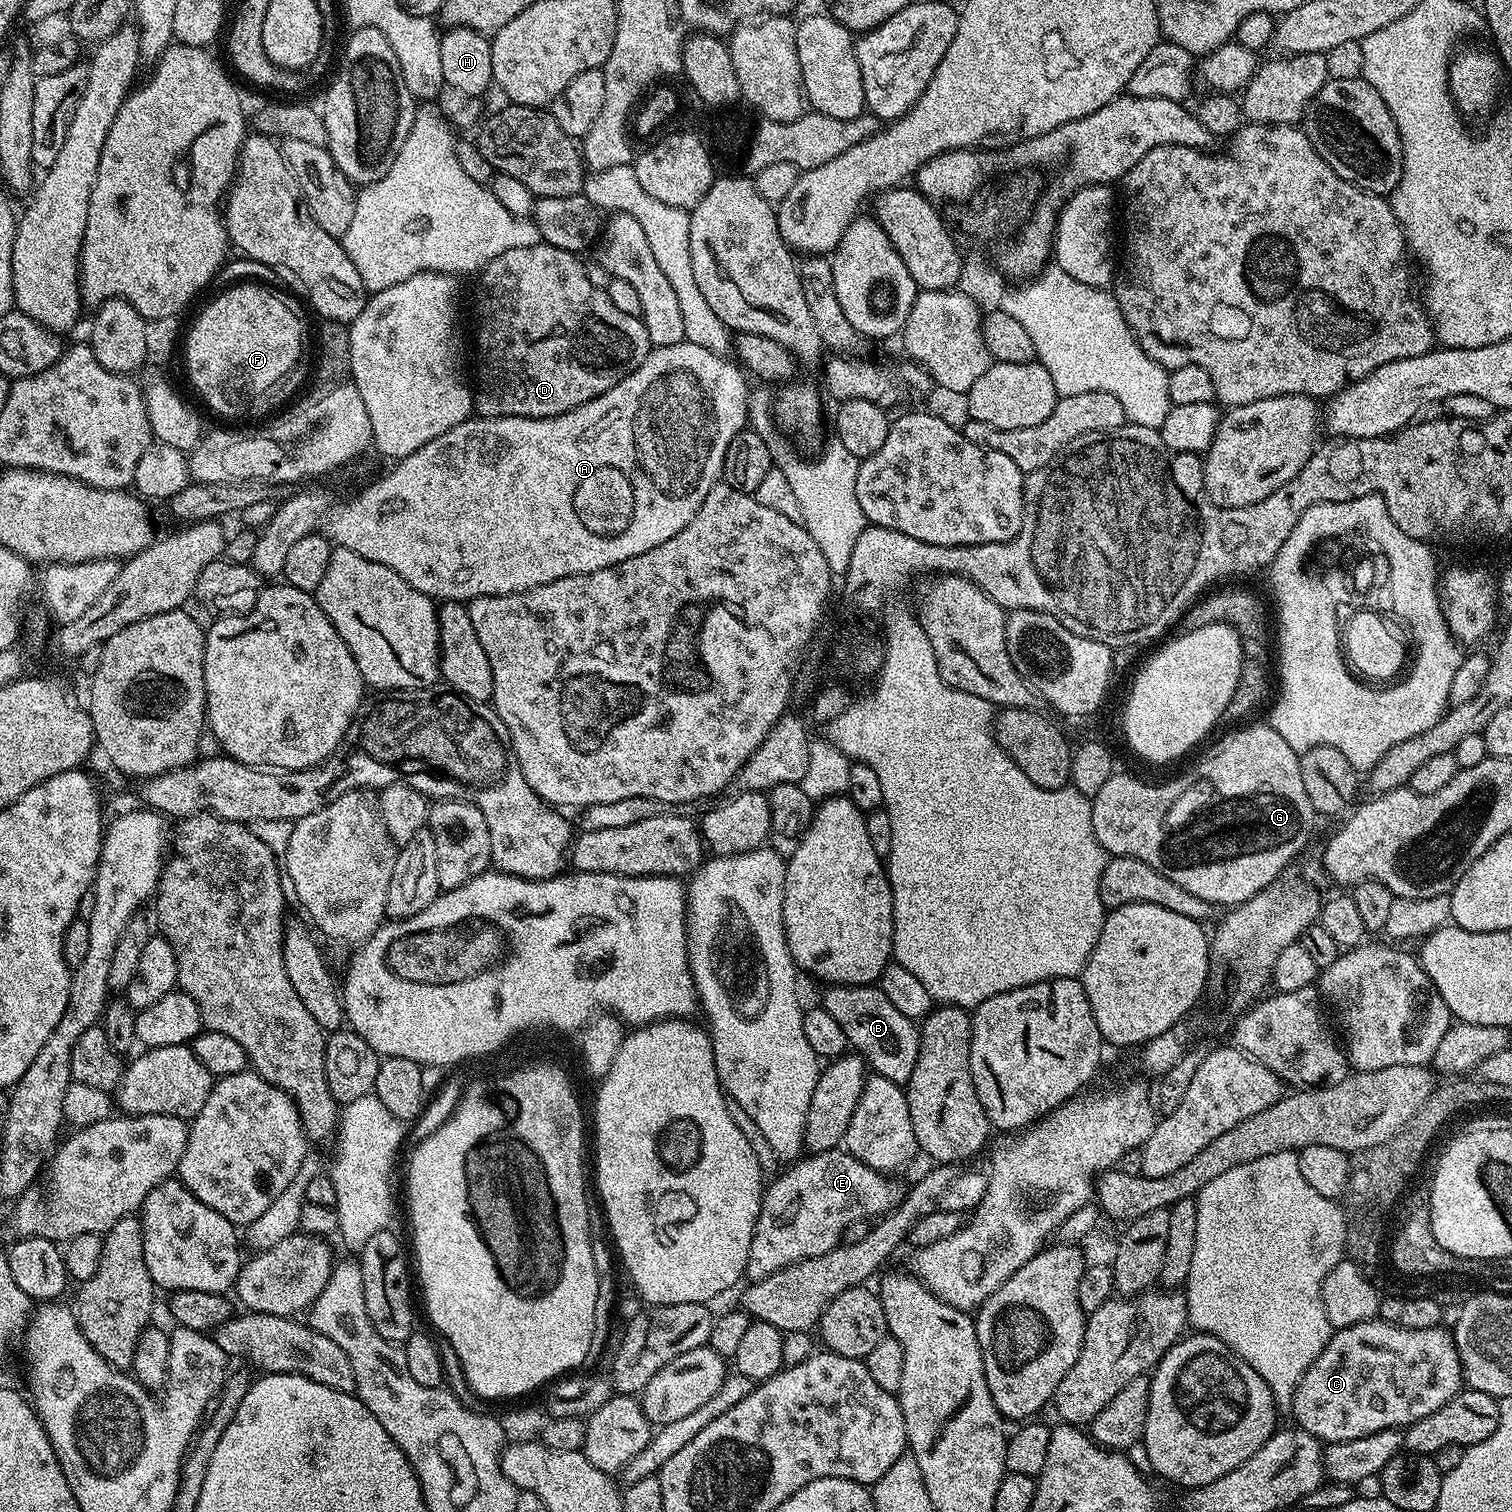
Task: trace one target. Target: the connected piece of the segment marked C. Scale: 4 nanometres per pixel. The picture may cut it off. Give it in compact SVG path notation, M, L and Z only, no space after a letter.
M1373 1318L1335 1329L1294 1390L1290 1415L1296 1419L1295 1427L1306 1430L1321 1442L1337 1444L1366 1438L1366 1434L1378 1434L1387 1428L1400 1430L1426 1418L1426 1414L1434 1414L1434 1410L1457 1396L1464 1384L1464 1367L1460 1364L1456 1341L1446 1328L1406 1330Z

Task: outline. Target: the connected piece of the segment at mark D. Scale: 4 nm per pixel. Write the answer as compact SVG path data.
M543 242L534 246L526 246L518 250L506 250L498 254L491 262L481 268L478 273L480 289L476 292L476 384L474 380L474 412L480 418L506 418L517 416L518 418L550 418L561 416L613 388L618 382L622 382L647 358L653 347L647 336L646 326L640 316L622 314L614 302L610 302L607 291L603 287L592 284L587 277L587 267L580 265L581 257L575 252L567 252Z

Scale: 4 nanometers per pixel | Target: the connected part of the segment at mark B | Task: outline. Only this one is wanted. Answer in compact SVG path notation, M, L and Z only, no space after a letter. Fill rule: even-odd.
M838 984L825 989L823 1008L846 1030L849 1045L863 1056L865 1065L877 1076L907 1085L910 1074L914 1074L914 1062L918 1062L920 1029L917 1021L898 1011L878 986Z

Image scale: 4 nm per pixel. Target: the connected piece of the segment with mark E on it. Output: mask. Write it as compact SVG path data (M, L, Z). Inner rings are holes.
M840 1148L805 1155L785 1168L788 1169L784 1173L781 1171L775 1177L777 1180L769 1188L767 1185L763 1189L760 1198L760 1213L756 1219L756 1233L753 1234L750 1242L746 1269L749 1281L761 1280L792 1264L801 1264L803 1260L809 1260L818 1254L826 1254L826 1250L837 1247L841 1243L846 1226L850 1226L850 1222L883 1217L902 1199L901 1190L891 1188L884 1181L887 1179L881 1173L875 1172L873 1168L867 1168L858 1158L854 1158L848 1151Z

